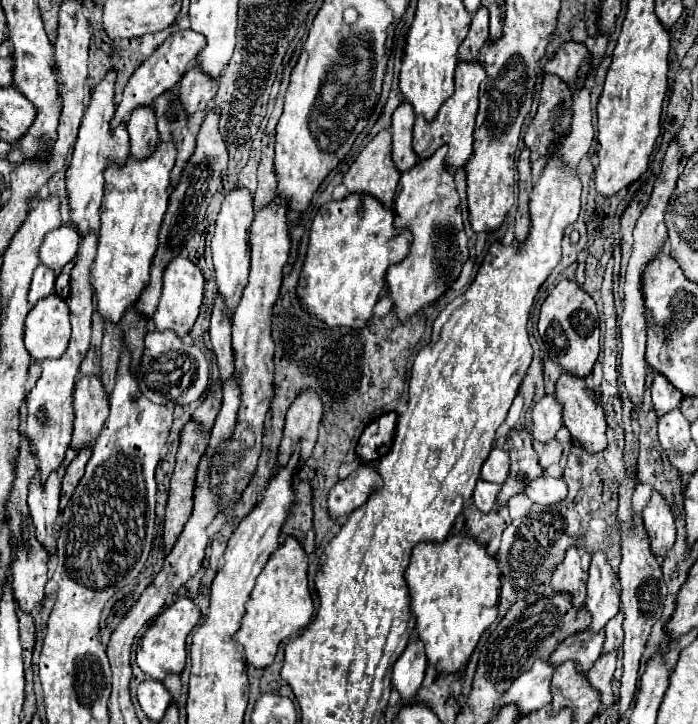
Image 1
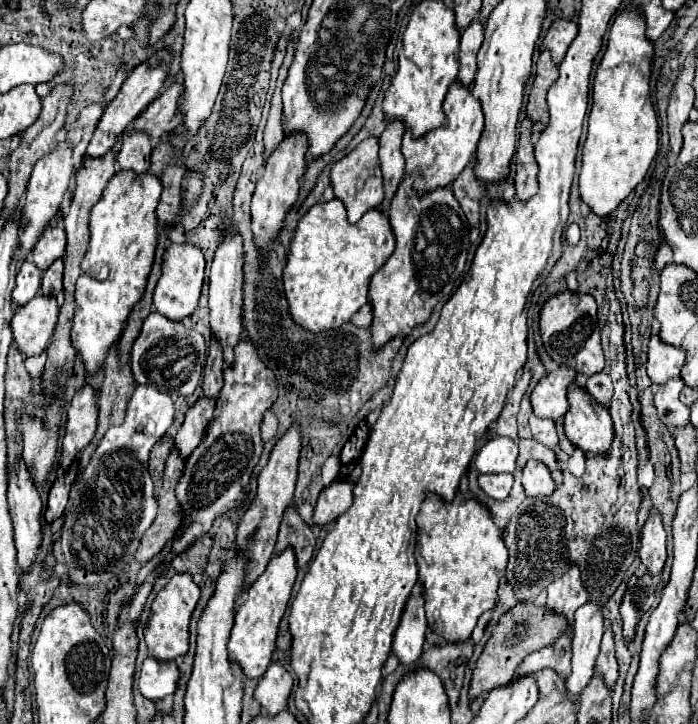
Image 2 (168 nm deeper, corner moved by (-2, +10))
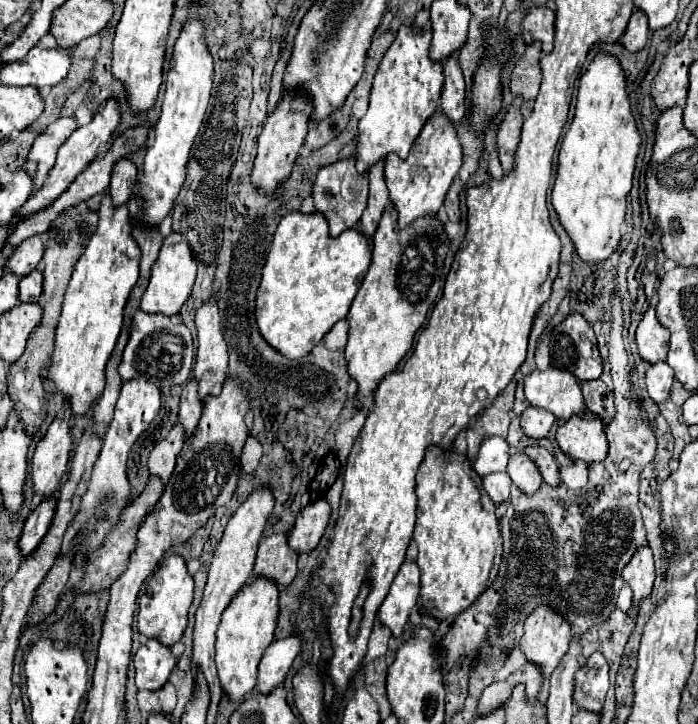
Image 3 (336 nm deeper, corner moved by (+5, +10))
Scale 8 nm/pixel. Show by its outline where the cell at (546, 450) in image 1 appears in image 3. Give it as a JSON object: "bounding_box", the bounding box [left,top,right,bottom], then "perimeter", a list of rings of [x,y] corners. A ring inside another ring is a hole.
{"bounding_box":[522,406,556,440],"perimeter":[[[530,406],[530,408],[526,408],[522,412],[522,430],[530,438],[536,438],[536,440],[538,438],[546,438],[554,420],[556,420],[554,414]]]}

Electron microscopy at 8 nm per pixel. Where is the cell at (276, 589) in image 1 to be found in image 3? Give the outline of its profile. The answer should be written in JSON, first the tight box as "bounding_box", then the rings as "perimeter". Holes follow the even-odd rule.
{"bounding_box":[216,576,278,700],"perimeter":[[[260,576],[232,598],[230,606],[224,610],[220,628],[216,632],[216,668],[222,688],[232,700],[242,700],[250,690],[254,690],[258,680],[258,664],[264,650],[274,640],[278,620],[278,586],[272,578]]]}

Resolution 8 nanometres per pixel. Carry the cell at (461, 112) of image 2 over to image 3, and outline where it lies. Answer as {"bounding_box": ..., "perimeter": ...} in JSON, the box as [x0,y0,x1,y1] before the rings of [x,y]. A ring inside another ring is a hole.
{"bounding_box":[386,110,462,228],"perimeter":[[[436,110],[426,126],[422,128],[422,134],[418,136],[418,142],[414,142],[410,156],[406,160],[398,158],[398,154],[388,154],[386,156],[386,184],[390,190],[390,202],[398,208],[398,222],[400,228],[406,228],[410,222],[424,214],[436,214],[438,208],[442,206],[458,170],[462,168],[462,146],[456,134],[454,122],[442,112]]]}

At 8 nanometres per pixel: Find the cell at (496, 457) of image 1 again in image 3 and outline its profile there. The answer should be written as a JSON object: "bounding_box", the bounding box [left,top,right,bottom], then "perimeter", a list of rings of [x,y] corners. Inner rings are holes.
{"bounding_box":[474,436,508,476],"perimeter":[[[490,436],[482,442],[476,462],[474,462],[474,470],[480,476],[492,474],[492,472],[506,472],[506,464],[508,464],[508,442],[500,436]]]}

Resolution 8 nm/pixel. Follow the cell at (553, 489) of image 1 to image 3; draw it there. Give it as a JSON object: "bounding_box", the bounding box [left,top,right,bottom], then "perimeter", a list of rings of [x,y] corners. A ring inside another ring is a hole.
{"bounding_box":[508,452,544,496],"perimeter":[[[522,452],[514,454],[510,458],[510,462],[508,462],[508,476],[528,496],[534,494],[542,486],[542,482],[544,482],[540,472],[538,472],[538,468],[534,466],[534,462],[530,458],[526,458]]]}

